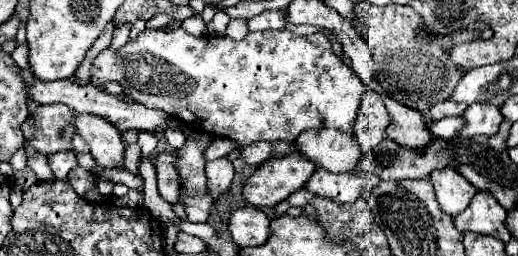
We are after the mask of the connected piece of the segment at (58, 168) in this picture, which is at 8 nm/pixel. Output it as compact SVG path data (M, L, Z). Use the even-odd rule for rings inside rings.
M56 152L56 154L50 154L50 156L48 156L48 164L50 164L52 174L54 174L56 180L66 178L68 172L70 172L74 166L78 166L74 152Z

